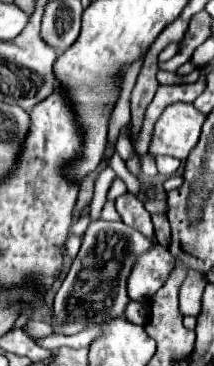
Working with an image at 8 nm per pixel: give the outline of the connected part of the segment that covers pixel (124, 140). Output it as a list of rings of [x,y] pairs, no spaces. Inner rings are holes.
[[[123,128],[123,130],[121,130],[115,150],[117,150],[117,154],[119,154],[125,162],[133,156],[133,146],[131,146],[131,140],[129,140],[129,136],[127,136],[127,128]]]

